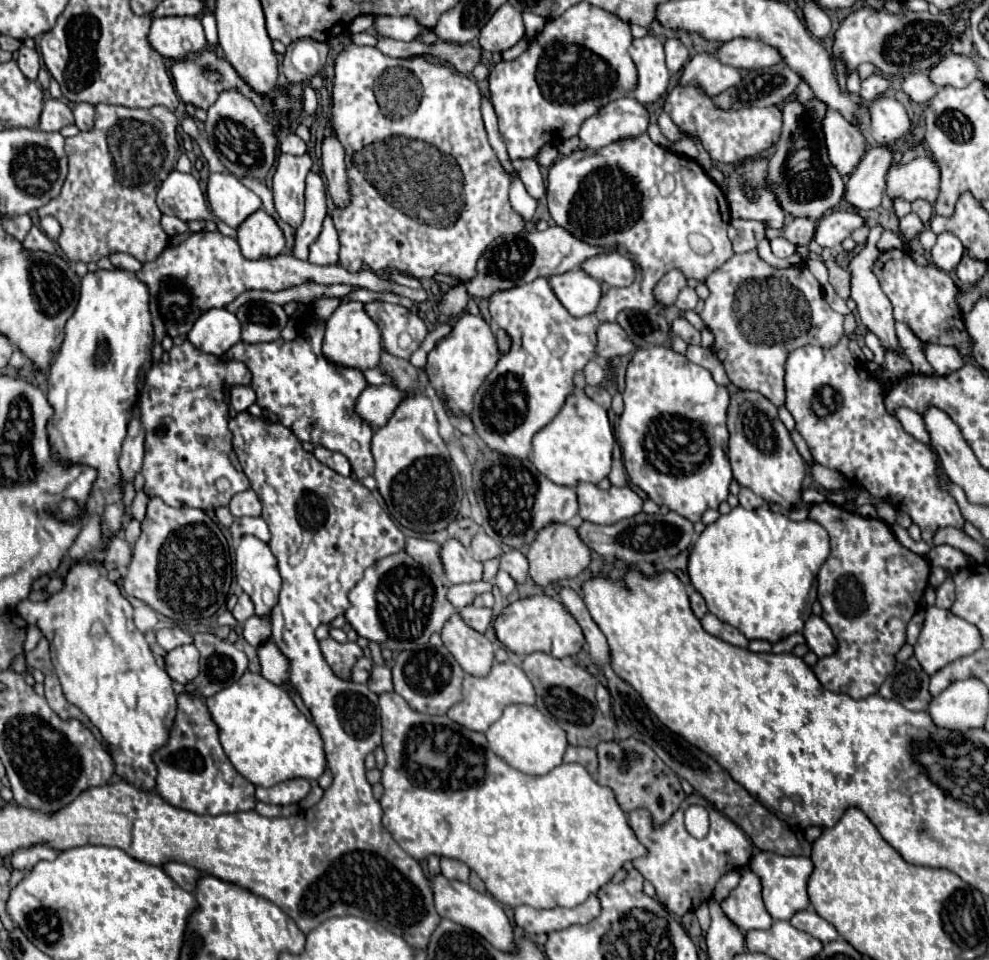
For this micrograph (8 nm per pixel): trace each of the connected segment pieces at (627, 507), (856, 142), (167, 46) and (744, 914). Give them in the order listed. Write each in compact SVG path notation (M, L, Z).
M579 483L577 497L581 519L597 525L613 525L643 511L643 499L629 485L601 491L597 485Z
M827 113L821 121L825 145L833 167L847 177L865 153L863 133L843 119L841 113Z
M159 17L153 19L149 41L157 53L169 59L191 57L207 47L199 17Z
M753 871L741 875L739 885L723 899L721 909L741 931L769 929L773 923L761 899L759 877Z

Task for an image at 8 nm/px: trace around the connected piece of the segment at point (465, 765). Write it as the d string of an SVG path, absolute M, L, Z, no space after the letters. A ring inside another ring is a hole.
M397 693L379 695L379 705L381 705L381 719L383 719L383 749L385 749L385 755L387 755L385 767L381 769L381 783L383 783L385 791L383 791L383 797L379 801L381 807L383 807L383 827L391 833L391 837L397 841L397 845L401 849L405 849L417 861L425 861L431 855L463 861L471 871L475 871L481 877L481 881L485 883L487 891L499 903L511 905L511 907L531 905L535 909L551 909L551 907L577 907L577 905L581 905L591 893L595 893L599 887L609 883L611 877L623 867L625 861L633 861L635 857L641 857L641 855L647 853L647 849L643 849L643 845L637 841L635 833L631 833L631 827L627 825L627 815L625 815L625 811L619 809L611 789L599 785L583 769L583 765L579 765L579 763L563 763L563 765L555 767L553 771L549 771L547 775L541 775L541 777L525 775L525 773L517 771L515 767L511 767L509 763L505 763L501 757L497 757L491 751L491 747L487 743L487 737L483 733L469 731L467 727L451 721L447 715L423 715L423 713L417 713ZM423 745L427 749L431 749L433 753L427 751L425 757L419 757L417 753L419 753L419 749Z

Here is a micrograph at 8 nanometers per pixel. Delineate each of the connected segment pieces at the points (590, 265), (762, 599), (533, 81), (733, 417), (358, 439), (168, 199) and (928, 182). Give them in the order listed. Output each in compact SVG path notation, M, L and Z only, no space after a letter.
M599 253L583 261L581 269L593 279L607 283L609 287L625 287L631 285L635 267L633 261L621 253Z
M739 505L727 515L721 515L715 523L707 525L705 531L699 535L689 555L689 577L693 587L703 595L707 609L723 623L739 629L749 641L763 639L769 643L777 643L791 633L803 631L803 625L811 615L811 605L817 599L815 577L827 555L829 537L819 523L811 519L795 523L783 513L769 511L767 505L751 511Z
M579 3L571 9L567 9L563 15L555 17L555 19L547 19L543 31L531 41L529 49L515 61L499 61L493 71L489 73L491 75L491 103L495 107L495 113L497 113L497 119L499 119L499 133L501 133L501 139L505 141L507 145L507 151L509 151L509 157L511 159L535 159L539 149L545 145L545 143L557 143L561 139L567 139L567 137L573 137L577 135L579 131L579 125L595 115L603 105L619 99L619 97L625 97L627 93L631 93L631 89L635 87L635 81L637 81L637 73L635 73L635 63L631 61L629 57L629 47L631 47L631 27L629 23L625 23L623 19L615 17L615 13L607 13L605 9L599 9L595 5L587 5L587 3Z
M735 391L731 393L727 409L729 427L729 461L733 477L739 485L759 493L767 503L779 503L789 509L801 497L801 481L805 477L805 461L799 455L789 431L777 415L777 407L767 401L759 391Z
M309 313L303 319L295 341L287 343L283 339L275 339L255 345L239 341L219 359L243 361L251 371L251 389L257 395L259 407L275 413L277 419L287 425L295 435L297 427L307 427L313 445L323 445L331 451L343 453L349 459L355 477L365 479L373 473L373 427L355 413L355 403L369 383L361 369L335 365L323 355L323 331L325 323Z
M171 171L157 193L157 205L159 205L161 213L165 213L165 215L175 215L187 223L199 221L199 219L213 219L223 235L227 235L227 237L237 235L237 231L233 227L217 221L215 215L209 213L205 195L203 195L197 179L191 173Z
M927 155L923 159L911 159L907 163L893 161L885 175L885 189L887 189L887 197L891 201L905 199L905 201L913 203L915 199L925 199L925 201L933 203L939 195L939 167L935 165L931 155Z

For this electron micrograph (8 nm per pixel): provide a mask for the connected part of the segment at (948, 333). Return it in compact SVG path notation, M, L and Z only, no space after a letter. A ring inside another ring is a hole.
M889 249L877 259L875 275L881 283L883 293L893 303L895 321L903 321L923 343L949 345L955 347L963 357L971 357L973 339L965 329L963 313L957 303L959 287L947 273L943 273L935 265L919 267L911 257L907 257L905 251Z

